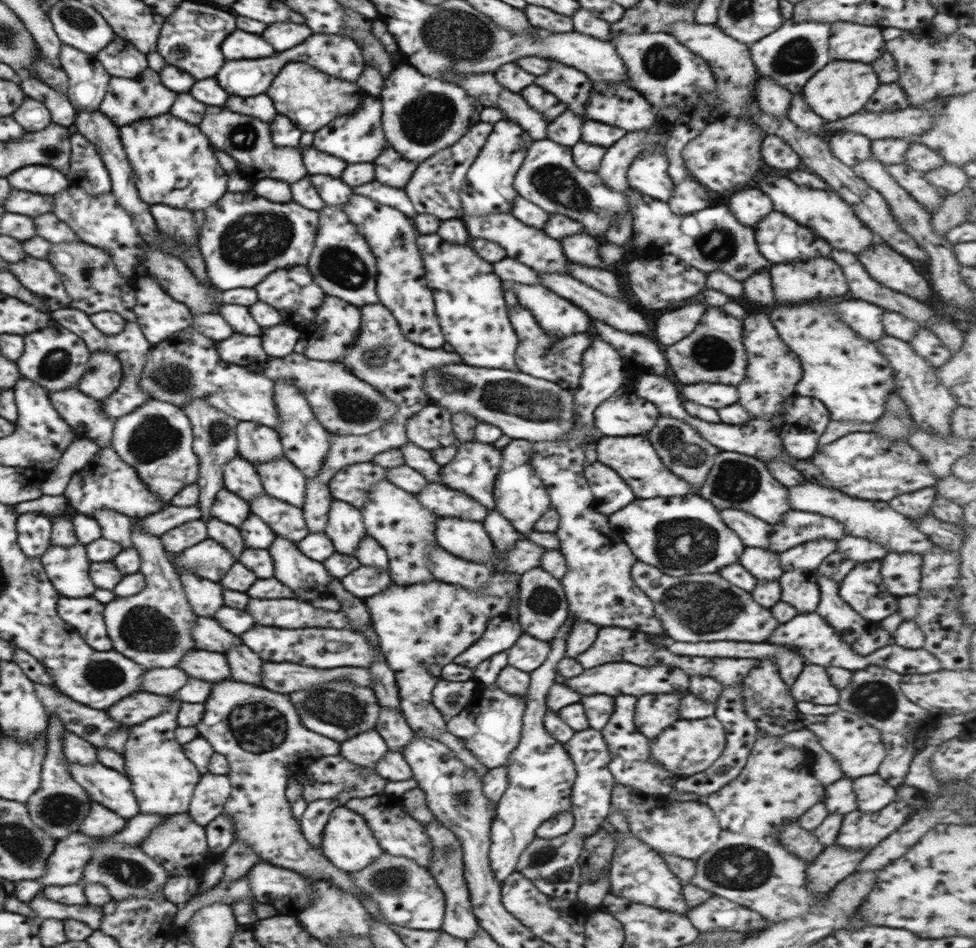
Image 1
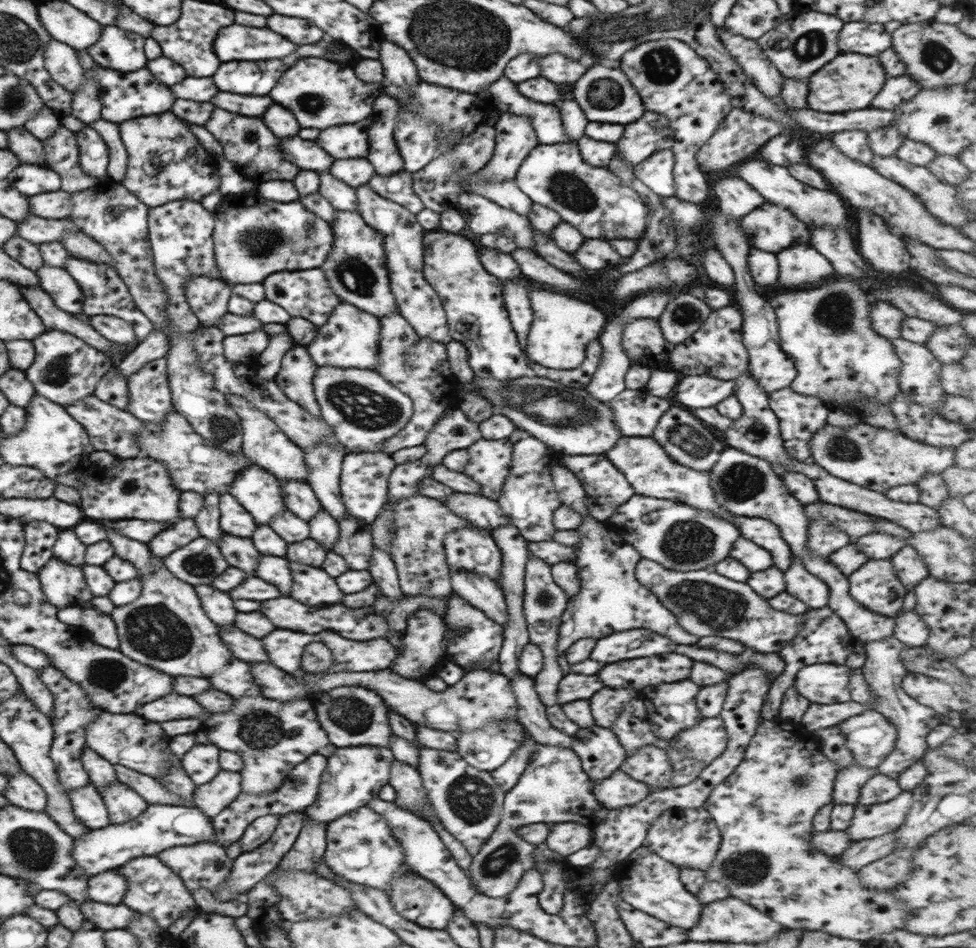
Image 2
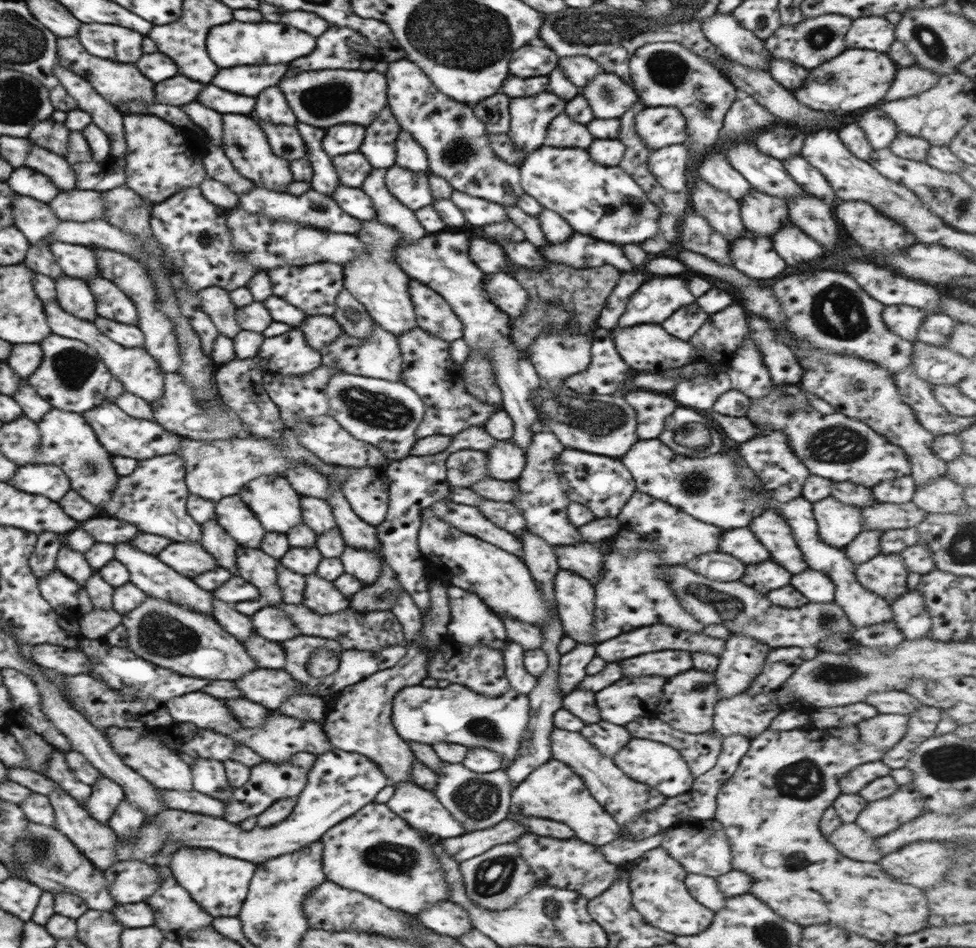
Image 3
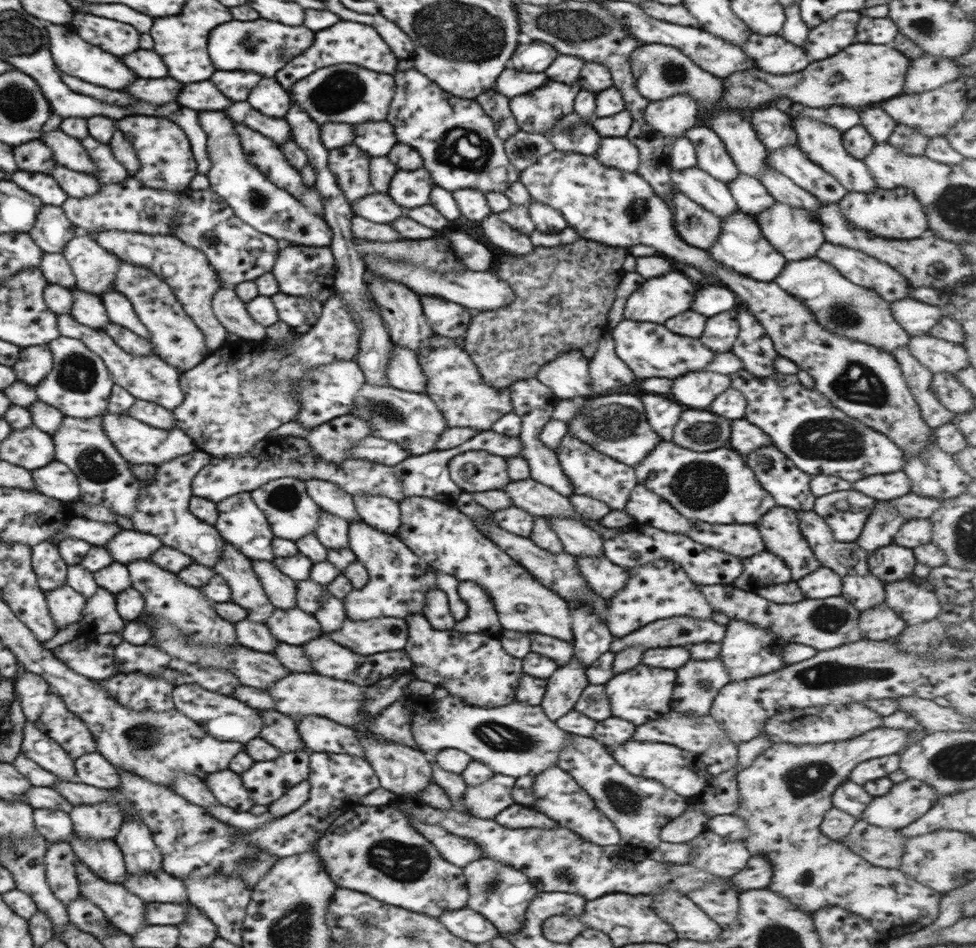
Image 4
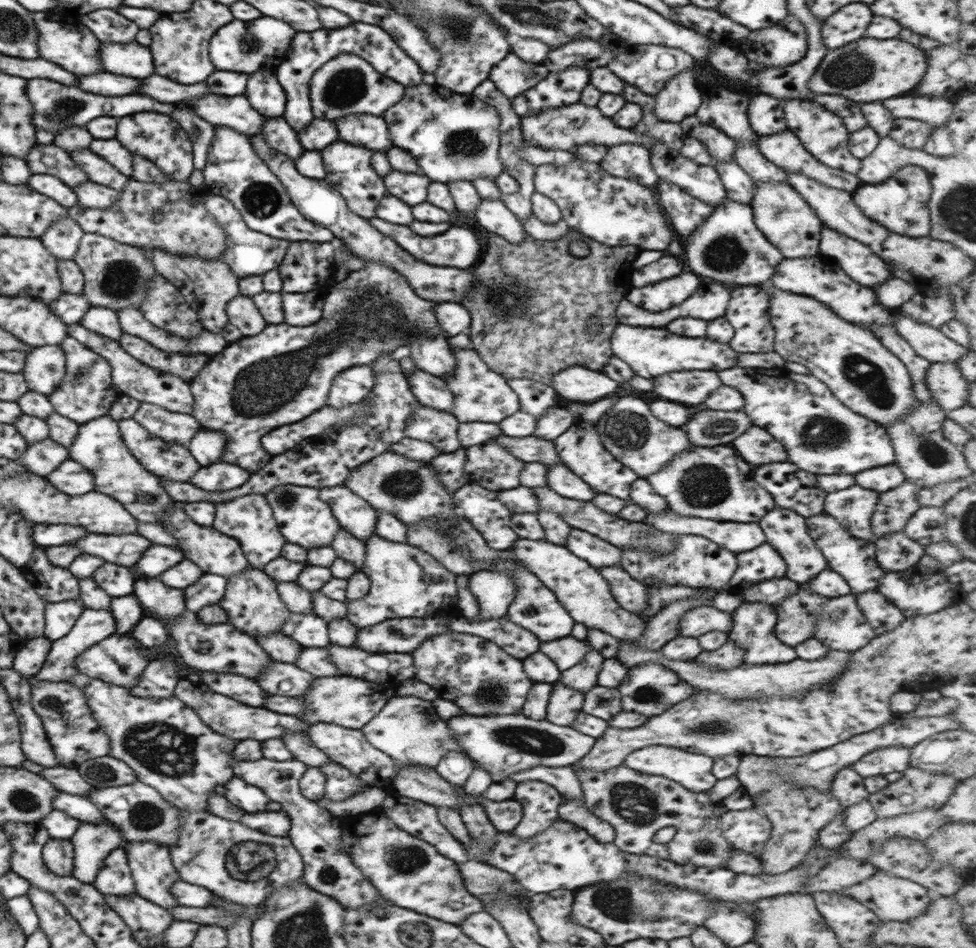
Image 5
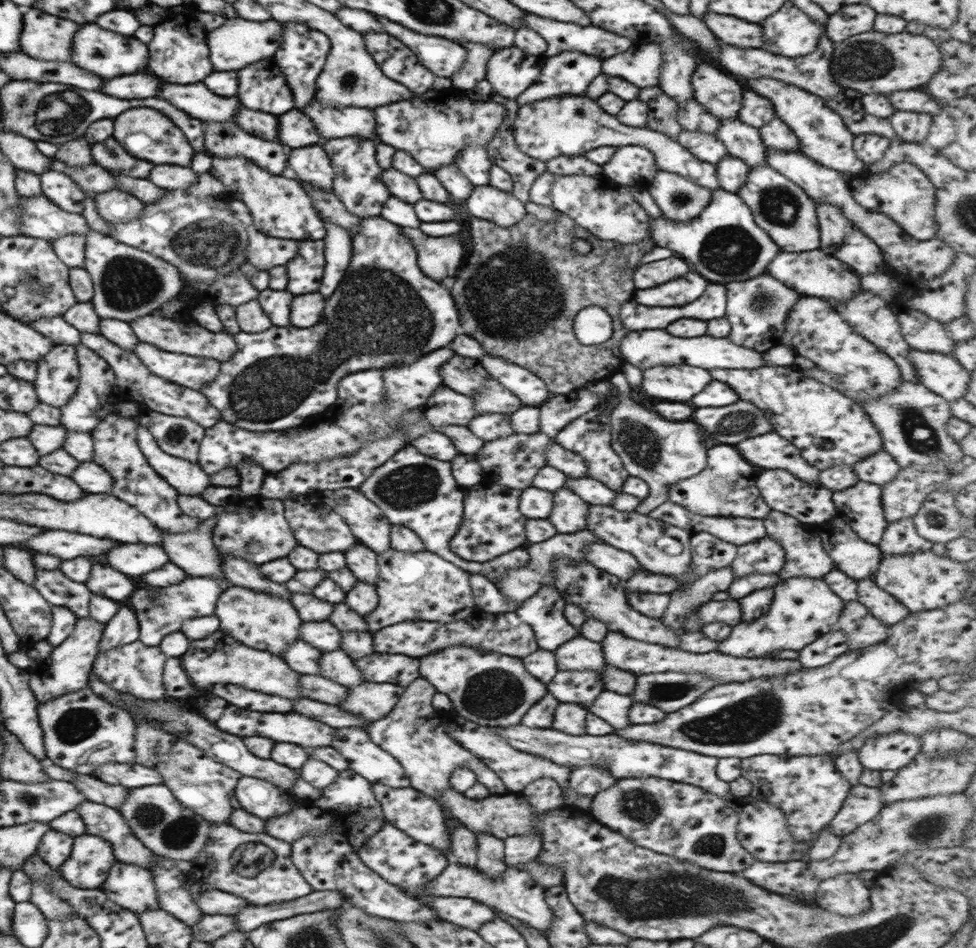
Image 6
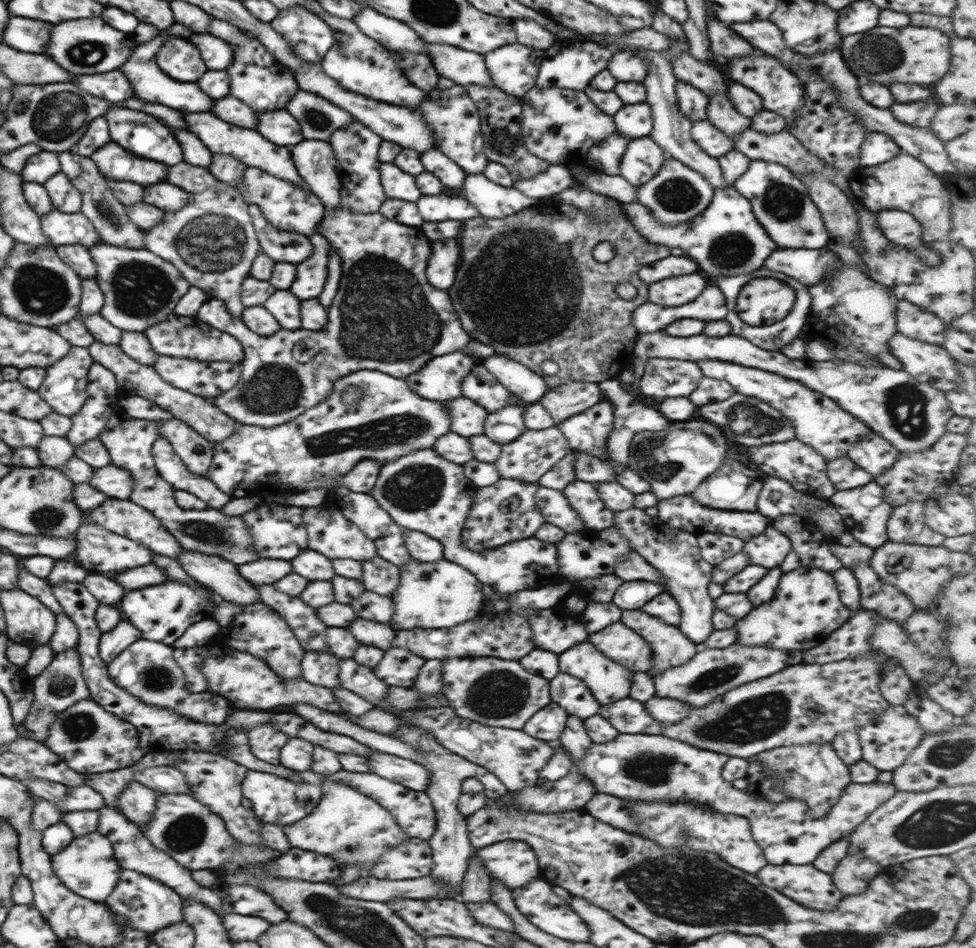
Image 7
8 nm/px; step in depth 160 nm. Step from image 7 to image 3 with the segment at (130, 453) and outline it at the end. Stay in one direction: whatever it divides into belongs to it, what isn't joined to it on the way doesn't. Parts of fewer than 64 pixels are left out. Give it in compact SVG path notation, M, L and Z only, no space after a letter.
M52 407L37 422L37 427L40 433L39 455L33 458L32 463L59 466L68 477L71 488L95 507L100 509L110 502L119 474L112 466L112 454L100 444L90 423L81 414Z

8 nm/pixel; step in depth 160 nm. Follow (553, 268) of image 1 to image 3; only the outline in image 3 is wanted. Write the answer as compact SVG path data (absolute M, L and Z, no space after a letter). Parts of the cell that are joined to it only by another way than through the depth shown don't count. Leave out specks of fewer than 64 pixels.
M456 190L453 191L450 199L460 208L464 218L472 226L486 227L490 224L509 220L507 210L501 204L496 204L476 196L470 196Z

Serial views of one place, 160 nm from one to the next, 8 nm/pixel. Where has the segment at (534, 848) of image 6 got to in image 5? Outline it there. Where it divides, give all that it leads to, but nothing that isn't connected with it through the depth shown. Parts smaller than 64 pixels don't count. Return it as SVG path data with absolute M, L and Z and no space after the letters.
M527 780L517 783L513 799L522 805L523 817L512 833L529 839L558 818L557 810L563 797L551 784Z

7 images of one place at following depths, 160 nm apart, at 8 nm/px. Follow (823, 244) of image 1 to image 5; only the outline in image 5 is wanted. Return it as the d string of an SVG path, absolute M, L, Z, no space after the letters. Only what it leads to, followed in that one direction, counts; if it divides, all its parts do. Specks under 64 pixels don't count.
M734 160L728 163L714 164L722 184L727 192L727 197L750 205L754 198L756 182Z

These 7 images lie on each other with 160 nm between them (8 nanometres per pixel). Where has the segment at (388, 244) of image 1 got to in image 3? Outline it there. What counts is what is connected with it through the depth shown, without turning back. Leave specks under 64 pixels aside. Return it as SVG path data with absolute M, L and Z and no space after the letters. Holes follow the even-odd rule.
M373 169L361 186L376 209L375 220L400 231L402 243L421 240L428 233L416 218L415 211L404 206L387 189L386 172L388 172L388 169ZM416 279L409 280L407 291L414 305L418 327L428 332L428 334L441 338L449 343L462 338L463 324L452 310L452 307L447 303L447 300L443 296L440 296L440 293Z

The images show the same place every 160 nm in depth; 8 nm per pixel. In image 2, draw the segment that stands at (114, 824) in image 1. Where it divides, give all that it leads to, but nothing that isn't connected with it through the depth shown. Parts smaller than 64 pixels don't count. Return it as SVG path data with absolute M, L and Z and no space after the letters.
M89 783L69 793L74 816L84 826L99 829L111 824L103 798L94 785Z

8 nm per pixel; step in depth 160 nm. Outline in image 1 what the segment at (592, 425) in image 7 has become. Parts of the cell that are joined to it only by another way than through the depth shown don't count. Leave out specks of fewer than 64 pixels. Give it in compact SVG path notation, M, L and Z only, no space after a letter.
M596 461L586 466L583 473L595 496L595 509L600 514L610 516L636 498L625 480L606 464Z

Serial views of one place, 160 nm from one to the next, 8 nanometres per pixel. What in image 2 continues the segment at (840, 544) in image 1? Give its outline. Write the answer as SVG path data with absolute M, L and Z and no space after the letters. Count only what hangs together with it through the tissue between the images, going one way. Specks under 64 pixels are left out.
M879 531L859 536L853 542L860 552L863 552L868 558L874 560L889 559L908 544L906 540Z

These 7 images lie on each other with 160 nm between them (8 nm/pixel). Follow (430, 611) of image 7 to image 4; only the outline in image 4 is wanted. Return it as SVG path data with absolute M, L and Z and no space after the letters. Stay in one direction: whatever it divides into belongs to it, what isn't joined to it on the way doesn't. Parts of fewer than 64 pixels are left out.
M356 519L349 522L348 529L349 549L356 555L364 566L368 569L369 582L360 590L352 590L344 599L344 608L348 620L372 620L372 618L402 618L408 616L423 615L424 606L426 606L426 596L432 590L440 590L436 587L436 570L428 565L426 561L416 553L411 551L407 545L403 543L398 536L388 534L371 526L368 526L364 521Z

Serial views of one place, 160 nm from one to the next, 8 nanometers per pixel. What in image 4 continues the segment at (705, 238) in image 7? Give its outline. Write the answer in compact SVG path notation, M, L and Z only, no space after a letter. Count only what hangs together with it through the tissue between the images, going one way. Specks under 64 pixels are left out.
M740 210L721 219L720 235L707 252L712 260L728 267L729 271L734 270L735 273L764 282L773 281L787 263L784 256L764 238L756 218Z

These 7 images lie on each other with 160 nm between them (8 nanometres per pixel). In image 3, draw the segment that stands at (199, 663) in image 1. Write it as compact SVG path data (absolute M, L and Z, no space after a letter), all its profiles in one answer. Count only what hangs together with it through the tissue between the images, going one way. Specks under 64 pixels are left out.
M258 667L256 670L244 673L244 676L235 680L235 683L245 699L261 704L261 706L264 706L266 709L270 709L274 712L278 711L278 708L282 706L281 704L284 699L287 699L294 693L298 694L304 691L305 693L314 695L313 690L309 690L307 686L304 686L301 682L294 680L292 675L284 669Z

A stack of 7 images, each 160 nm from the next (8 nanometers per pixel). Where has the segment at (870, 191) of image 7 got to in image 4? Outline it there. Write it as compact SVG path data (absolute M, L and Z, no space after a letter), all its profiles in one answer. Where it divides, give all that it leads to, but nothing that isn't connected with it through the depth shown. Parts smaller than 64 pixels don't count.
M909 188L877 189L874 192L848 192L837 205L840 214L854 227L895 240L913 240L929 234L929 223L921 202Z

